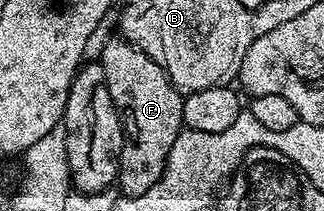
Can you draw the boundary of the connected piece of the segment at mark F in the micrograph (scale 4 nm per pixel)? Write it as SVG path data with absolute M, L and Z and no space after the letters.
M122 37L109 39L98 62L103 65L105 85L115 102L126 139L119 150L117 187L123 195L140 195L145 193L145 189L153 189L163 176L169 149L173 149L173 141L177 141L179 132L184 130L184 96L172 85L157 61Z

